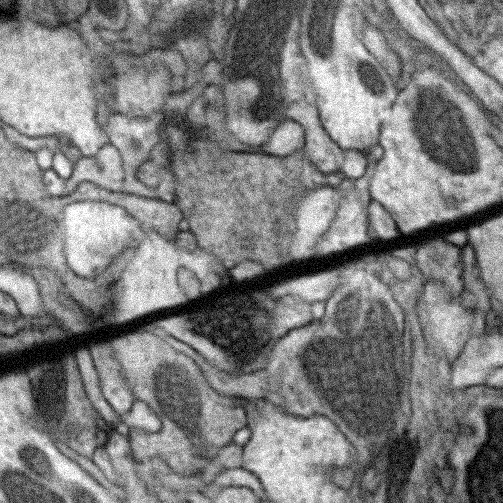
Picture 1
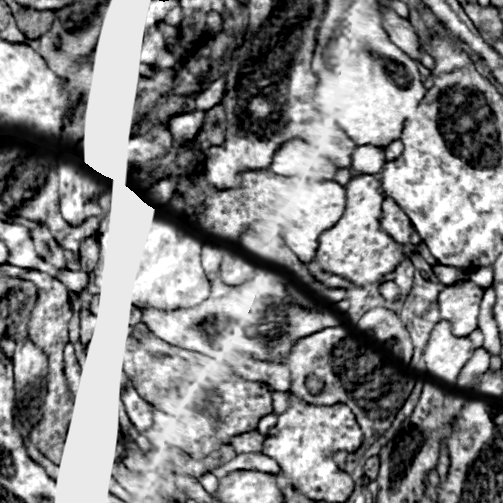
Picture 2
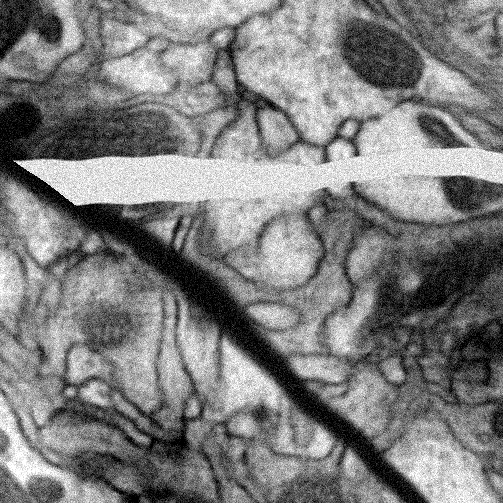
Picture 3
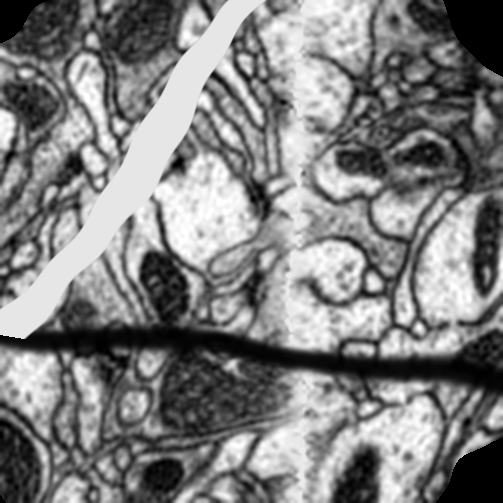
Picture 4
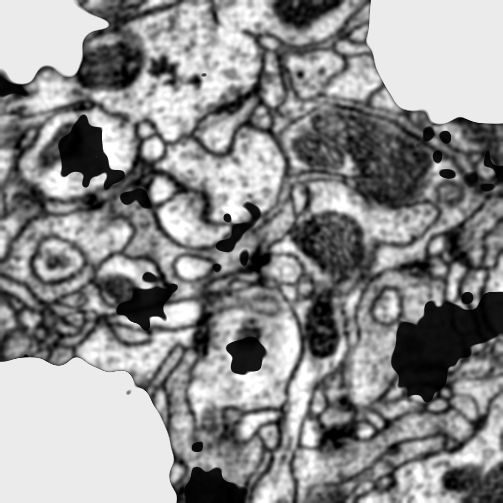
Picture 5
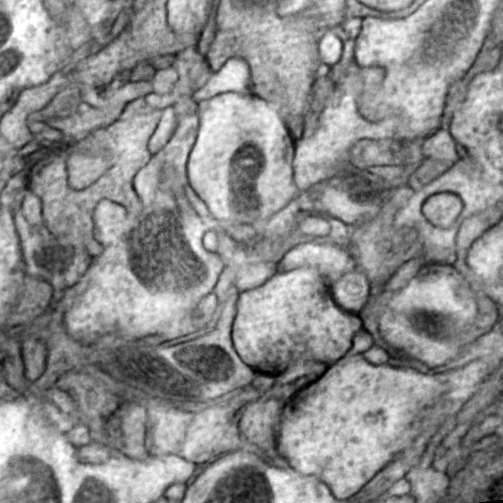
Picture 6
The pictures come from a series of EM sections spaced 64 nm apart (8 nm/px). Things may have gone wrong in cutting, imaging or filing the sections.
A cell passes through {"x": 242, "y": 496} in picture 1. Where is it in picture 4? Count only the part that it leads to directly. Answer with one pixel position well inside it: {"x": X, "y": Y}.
{"x": 23, "y": 370}

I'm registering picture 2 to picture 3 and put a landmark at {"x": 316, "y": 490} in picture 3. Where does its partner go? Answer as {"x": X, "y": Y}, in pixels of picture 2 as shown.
{"x": 22, "y": 170}

